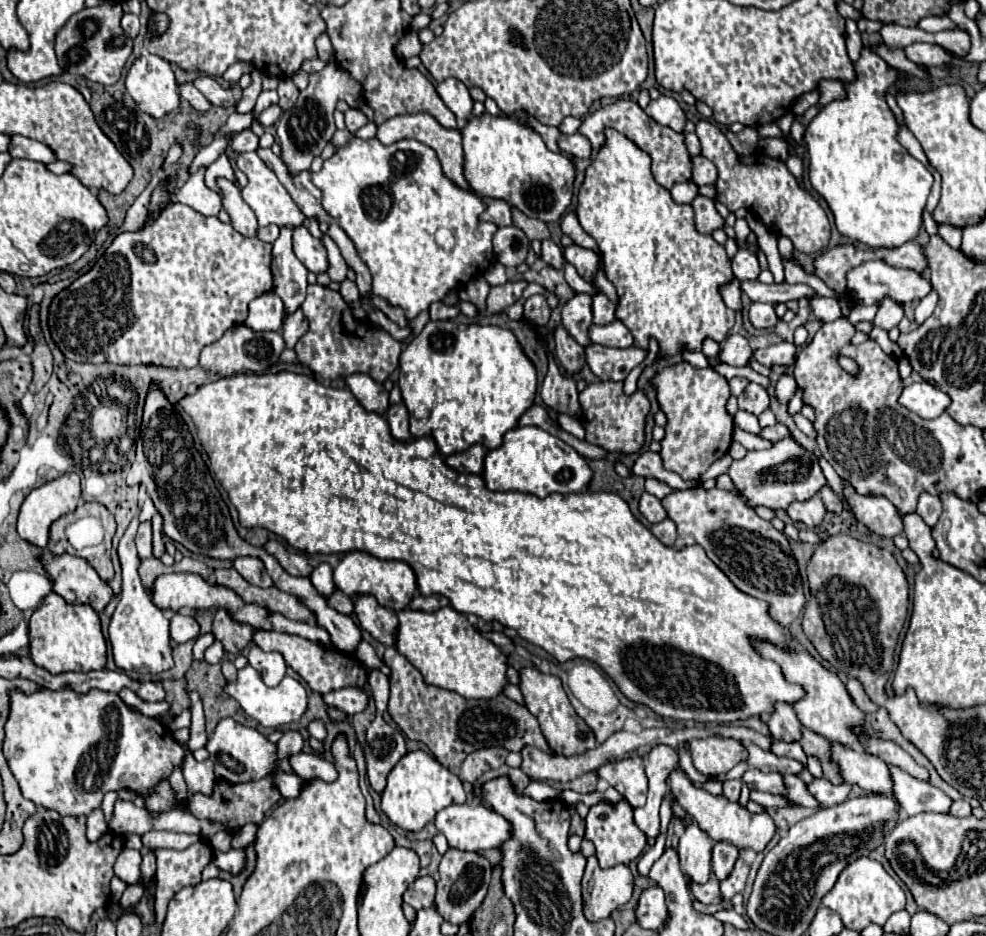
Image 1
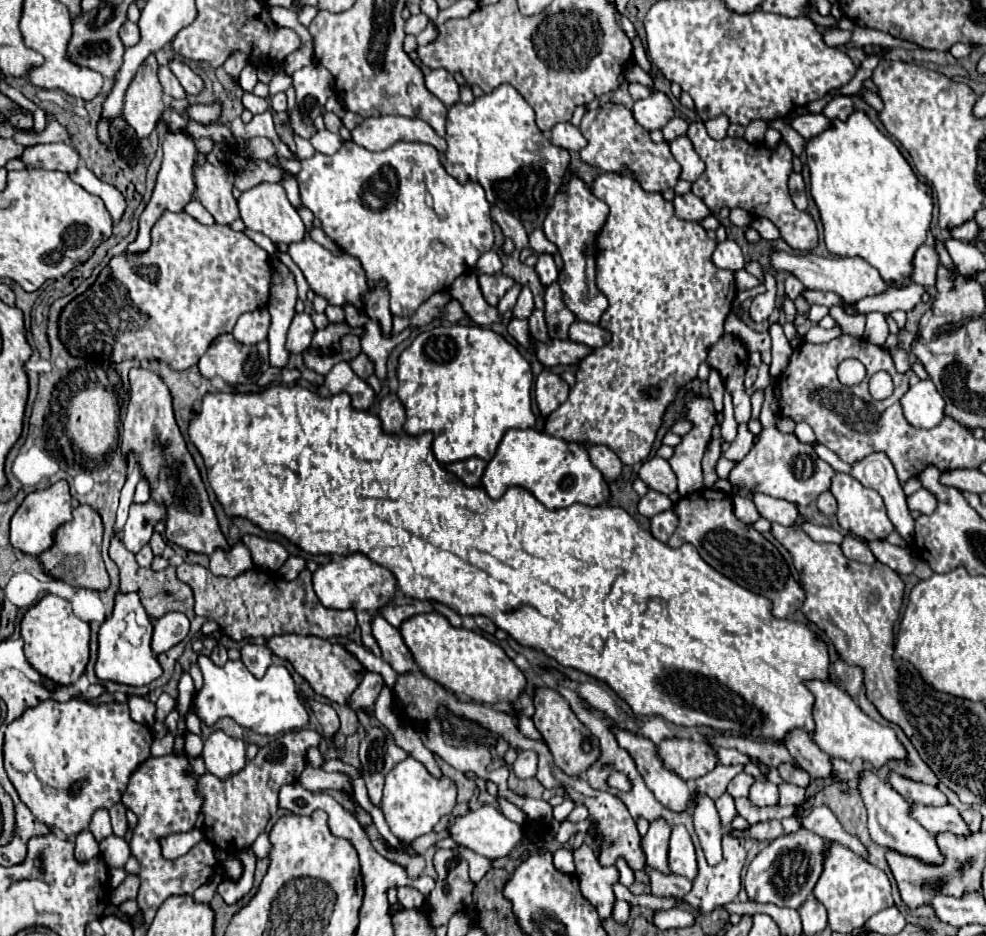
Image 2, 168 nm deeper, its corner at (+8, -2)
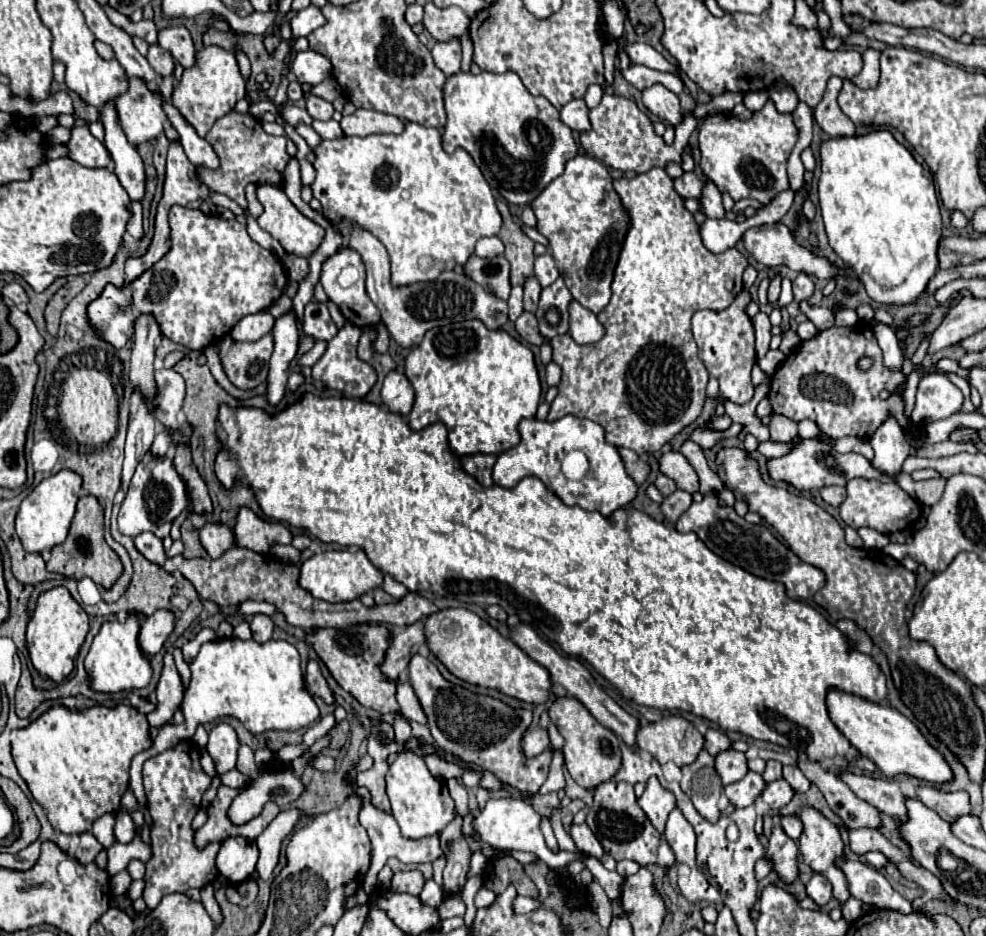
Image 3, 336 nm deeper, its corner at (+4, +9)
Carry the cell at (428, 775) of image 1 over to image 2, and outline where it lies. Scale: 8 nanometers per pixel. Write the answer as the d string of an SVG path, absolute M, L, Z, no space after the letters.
M408 757L400 761L388 775L384 785L384 797L380 803L380 809L386 817L386 823L390 831L404 843L412 843L416 837L426 835L434 829L434 825L444 817L450 815L456 805L456 787L448 777L436 779L432 777L426 767L416 761L414 757Z

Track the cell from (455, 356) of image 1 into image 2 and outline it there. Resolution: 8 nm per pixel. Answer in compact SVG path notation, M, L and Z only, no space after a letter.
M448 325L448 327L436 327L432 331L420 333L412 341L412 345L406 351L402 351L402 355L398 359L398 381L400 381L398 397L406 407L404 431L408 435L422 435L426 431L434 433L434 453L436 453L436 459L440 463L454 463L454 461L462 461L462 459L470 459L470 457L478 457L478 459L490 461L508 429L514 429L514 427L516 429L528 429L528 427L536 425L536 417L532 413L532 399L530 399L530 391L532 391L530 363L518 353L518 349L514 345L510 345L502 335L498 335L498 333L490 331L490 329L482 329L482 327L476 327L476 325Z

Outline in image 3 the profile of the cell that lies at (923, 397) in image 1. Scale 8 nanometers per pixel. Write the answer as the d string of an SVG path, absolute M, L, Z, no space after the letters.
M932 372L920 378L912 420L918 426L948 418L960 410L964 398L962 392L940 372Z

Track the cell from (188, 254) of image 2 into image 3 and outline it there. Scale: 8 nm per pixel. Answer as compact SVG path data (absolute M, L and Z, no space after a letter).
M172 206L168 220L170 250L136 280L120 288L106 284L102 294L88 304L88 324L114 348L124 348L134 336L136 318L150 314L166 338L190 350L204 350L226 336L242 316L266 310L284 292L282 262L270 250L260 248L238 220L206 216L184 206Z

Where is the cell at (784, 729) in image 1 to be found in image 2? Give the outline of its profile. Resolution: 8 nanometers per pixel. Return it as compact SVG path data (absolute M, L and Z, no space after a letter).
M802 729L790 731L784 745L790 751L790 755L810 773L812 779L836 777L832 769L832 759L818 749L818 745L812 741L812 737L806 731Z

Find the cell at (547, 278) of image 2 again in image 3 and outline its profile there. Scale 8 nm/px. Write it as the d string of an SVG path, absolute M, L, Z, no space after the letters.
M546 252L546 254L536 258L536 262L534 262L534 274L536 274L536 278L538 278L538 282L542 286L550 286L560 276L558 264L556 264L556 260L554 260L554 256L550 252Z

